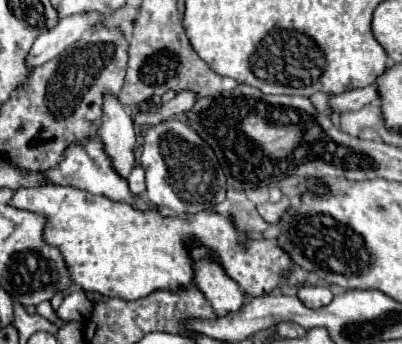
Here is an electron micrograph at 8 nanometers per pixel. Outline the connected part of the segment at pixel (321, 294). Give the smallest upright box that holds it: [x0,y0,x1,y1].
[297,285,333,309]

